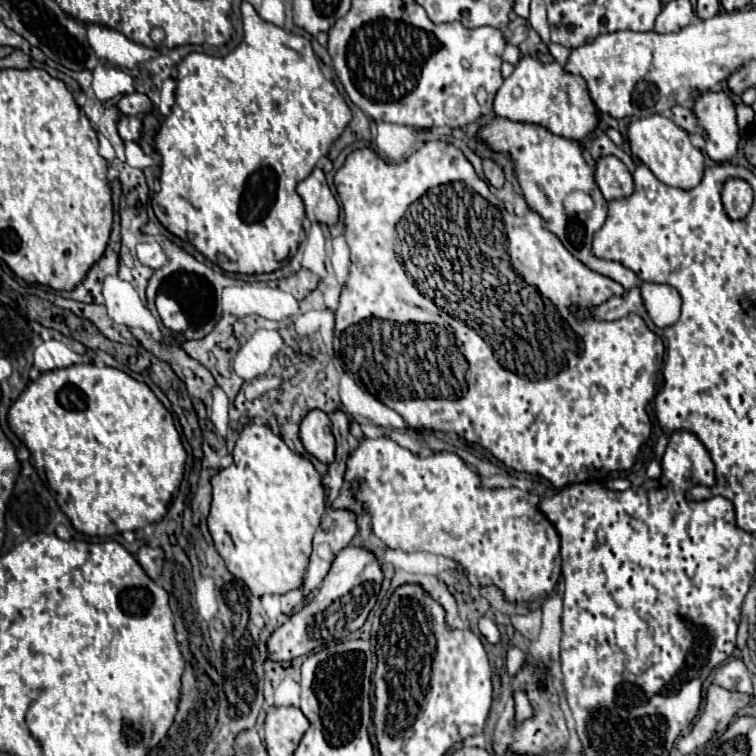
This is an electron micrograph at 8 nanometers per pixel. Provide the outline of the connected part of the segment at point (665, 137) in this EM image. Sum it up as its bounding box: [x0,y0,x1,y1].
[628,114,706,190]

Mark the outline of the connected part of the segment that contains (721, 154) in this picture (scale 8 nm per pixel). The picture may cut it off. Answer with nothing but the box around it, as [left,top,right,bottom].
[694,92,738,162]

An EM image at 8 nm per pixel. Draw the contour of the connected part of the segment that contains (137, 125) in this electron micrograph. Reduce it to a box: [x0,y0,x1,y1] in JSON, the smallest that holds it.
[118,116,142,142]

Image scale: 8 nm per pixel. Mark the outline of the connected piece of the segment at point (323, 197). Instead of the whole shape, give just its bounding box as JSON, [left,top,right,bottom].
[296,166,340,226]

